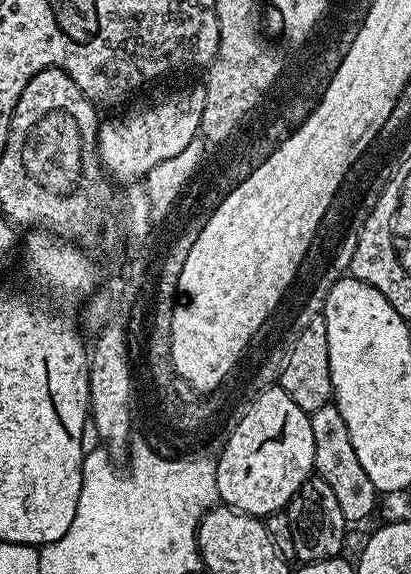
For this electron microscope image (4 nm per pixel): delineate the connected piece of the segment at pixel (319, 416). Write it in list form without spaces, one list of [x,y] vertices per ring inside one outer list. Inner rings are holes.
[[[335,403],[322,406],[322,410],[311,413],[314,430],[314,469],[315,475],[321,476],[334,490],[334,498],[338,498],[338,506],[342,510],[345,521],[364,520],[376,508],[378,493],[374,482],[370,482],[370,474],[362,470],[362,462],[358,462],[358,454],[354,454],[354,442],[350,442],[350,430],[346,430],[346,422],[336,409]]]

